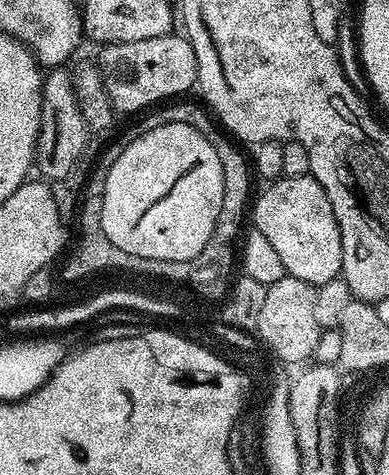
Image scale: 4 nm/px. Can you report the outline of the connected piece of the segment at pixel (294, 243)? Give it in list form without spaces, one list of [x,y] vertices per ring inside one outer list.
[[[282,176],[273,181],[262,192],[262,197],[252,204],[253,227],[264,238],[268,238],[284,262],[286,275],[303,279],[304,282],[319,286],[340,276],[342,271],[342,243],[340,226],[328,202],[328,194],[313,176]]]

